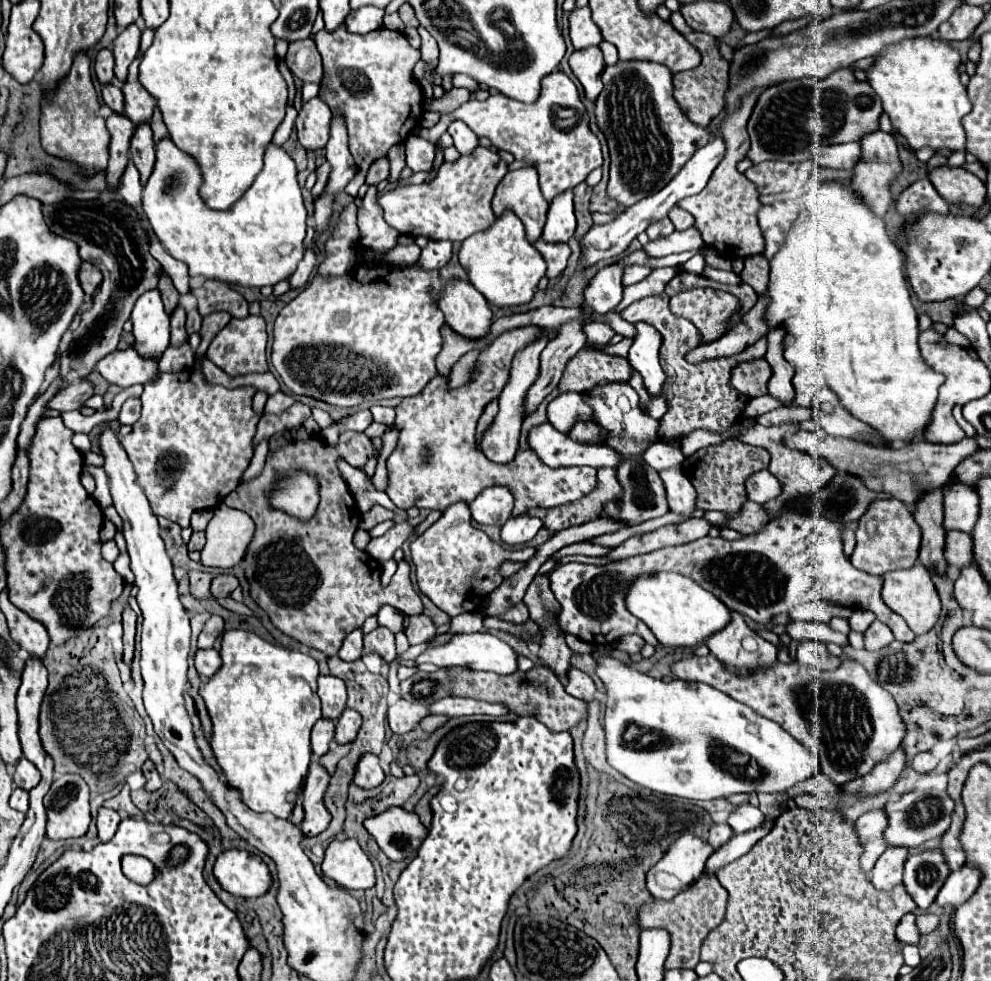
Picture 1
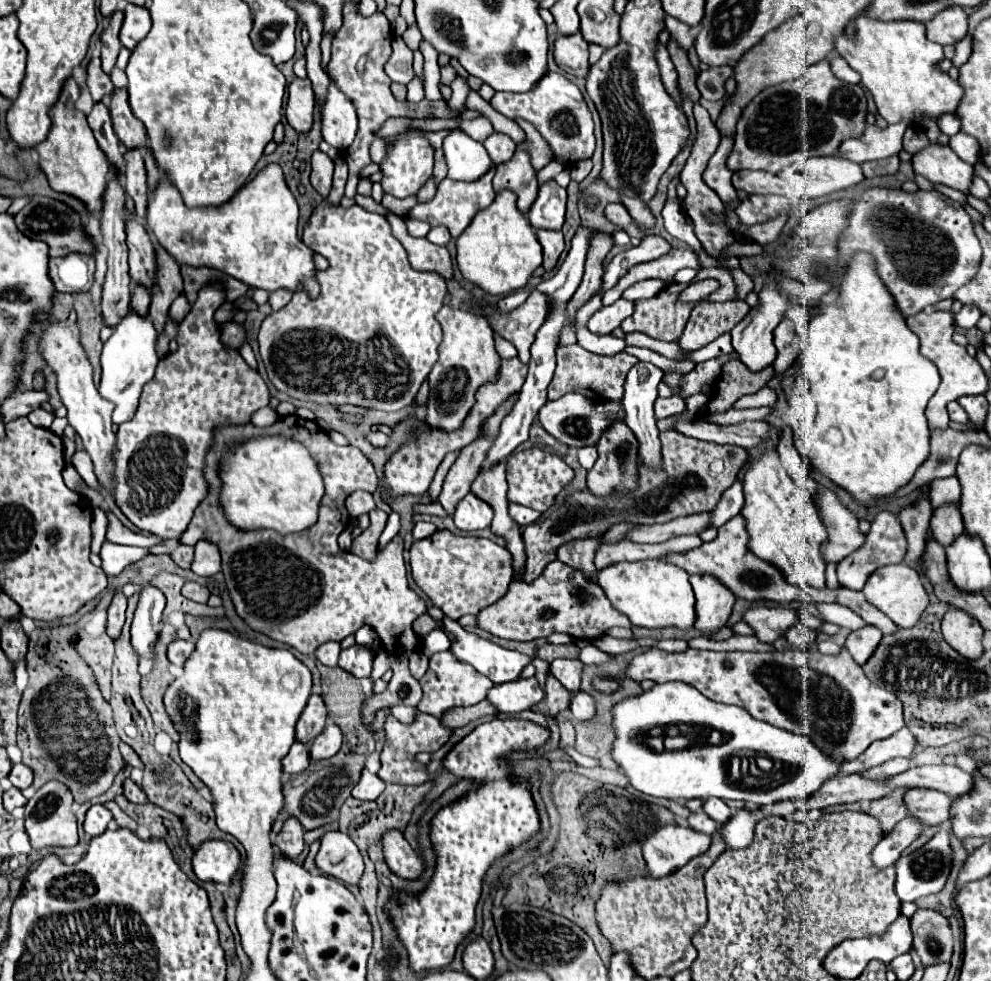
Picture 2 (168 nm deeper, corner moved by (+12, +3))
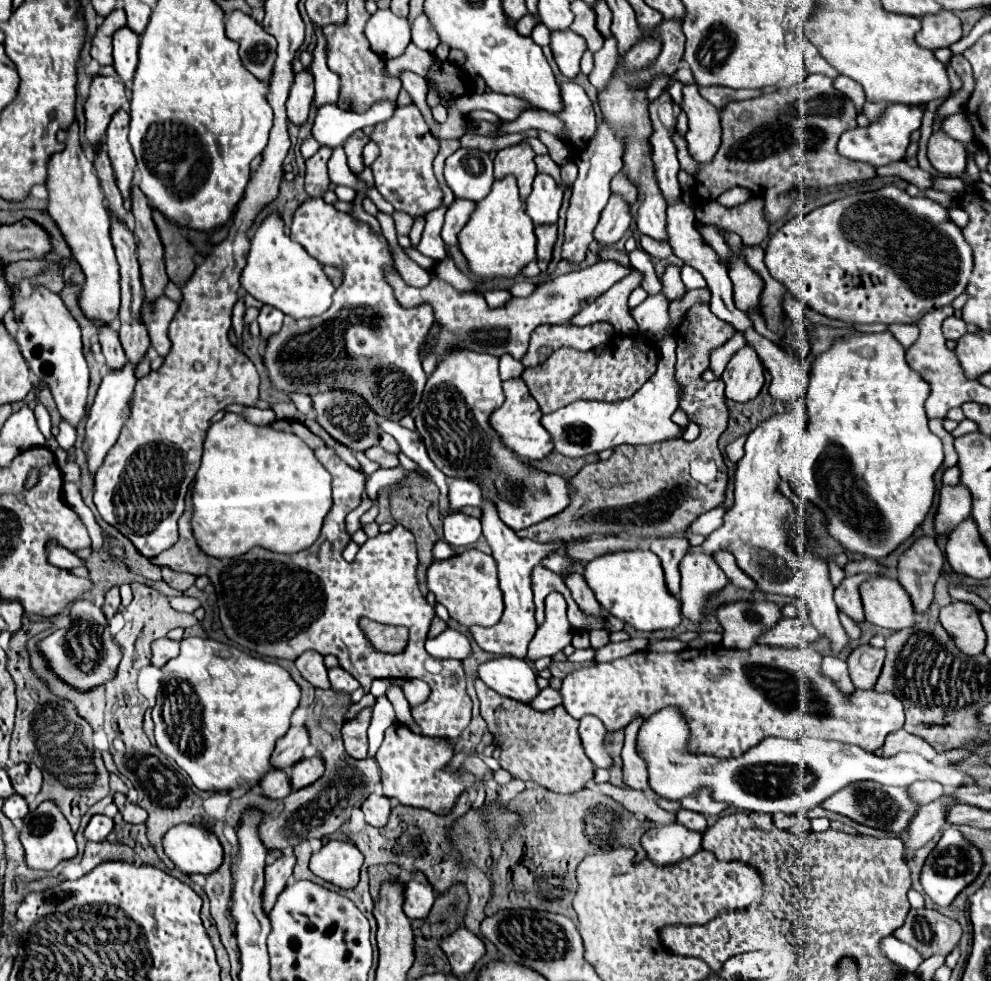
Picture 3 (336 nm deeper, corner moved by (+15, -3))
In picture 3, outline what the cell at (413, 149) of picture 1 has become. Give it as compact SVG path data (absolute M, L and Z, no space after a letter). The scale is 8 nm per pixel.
M414 104L396 108L390 120L376 124L370 140L380 148L380 156L372 164L376 188L382 198L394 206L394 210L406 212L412 218L426 218L428 212L440 208L444 192L432 170L432 160L438 154L438 140L432 136L424 116Z

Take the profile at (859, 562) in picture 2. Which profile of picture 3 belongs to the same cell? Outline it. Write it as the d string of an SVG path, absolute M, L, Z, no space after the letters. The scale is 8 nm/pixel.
M856 574L856 576L848 576L844 578L844 582L836 588L834 592L834 600L836 600L836 606L848 616L852 618L854 622L864 622L864 610L862 610L862 602L860 602L860 584L864 580L868 580L872 576L868 574Z

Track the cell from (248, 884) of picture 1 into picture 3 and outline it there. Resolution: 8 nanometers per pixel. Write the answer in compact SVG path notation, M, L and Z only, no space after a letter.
M178 824L164 834L166 856L186 874L210 874L222 864L224 852L214 832L194 824Z

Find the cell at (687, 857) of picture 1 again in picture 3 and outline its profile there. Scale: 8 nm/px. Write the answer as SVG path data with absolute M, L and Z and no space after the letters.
M666 824L654 826L642 836L642 846L648 852L648 858L658 864L676 864L702 848L702 834L696 830L688 830L682 824Z

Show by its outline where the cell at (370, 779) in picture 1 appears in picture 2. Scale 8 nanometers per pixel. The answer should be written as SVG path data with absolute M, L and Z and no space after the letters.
M363 768L363 774L351 794L359 800L375 800L383 792L383 788L385 788L385 782L377 774L371 774L367 768Z

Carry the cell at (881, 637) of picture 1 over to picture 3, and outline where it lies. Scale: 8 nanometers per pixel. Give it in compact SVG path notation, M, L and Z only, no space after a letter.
M870 644L858 646L850 652L848 656L848 668L850 668L850 678L856 688L862 690L872 690L878 676L880 668L884 664L884 650L874 648Z

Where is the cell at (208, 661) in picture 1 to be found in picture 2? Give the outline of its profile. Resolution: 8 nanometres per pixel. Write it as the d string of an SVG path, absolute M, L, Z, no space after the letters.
M175 640L169 650L167 656L175 666L183 666L187 662L187 658L193 654L195 650L195 642L193 640Z

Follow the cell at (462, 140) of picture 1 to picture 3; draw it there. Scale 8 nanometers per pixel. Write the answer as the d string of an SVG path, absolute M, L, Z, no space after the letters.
M460 148L446 158L444 180L456 198L478 202L490 194L492 158L478 148Z

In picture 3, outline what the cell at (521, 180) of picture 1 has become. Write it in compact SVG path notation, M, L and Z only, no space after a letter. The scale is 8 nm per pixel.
M526 142L498 150L496 158L494 158L494 178L514 174L518 180L520 196L522 196L522 200L526 200L532 190L532 180L536 176L534 156L536 156L534 150Z

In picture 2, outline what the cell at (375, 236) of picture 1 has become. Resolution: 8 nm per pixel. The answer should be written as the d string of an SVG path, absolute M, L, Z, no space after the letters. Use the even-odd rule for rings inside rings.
M321 202L307 226L305 226L305 232L303 232L303 242L323 254L327 260L329 260L329 268L323 270L323 272L315 272L315 278L321 286L321 292L319 292L319 298L307 298L307 290L299 289L293 293L293 298L287 306L283 306L281 310L277 312L271 312L263 324L261 324L261 330L259 330L259 352L261 352L261 358L263 358L263 364L265 364L265 370L269 374L269 380L273 382L273 386L291 396L291 398L297 398L297 400L307 400L307 402L317 402L317 404L353 404L353 406L363 406L363 408L379 408L379 410L387 410L387 412L393 412L393 410L401 410L405 406L411 406L413 400L415 400L415 394L421 386L421 382L429 376L435 360L437 360L437 348L439 348L439 342L443 338L443 330L441 330L441 324L437 322L435 318L435 312L437 308L443 306L443 300L447 296L447 282L441 274L437 272L419 272L415 270L411 264L409 264L409 258L407 258L407 250L401 246L401 242L397 238L393 238L391 234L391 226L387 222L385 216L381 214L375 214L375 212L367 212L365 208L353 204L351 208L341 208L341 206L331 206L327 202ZM369 350L377 350L377 356L369 356ZM369 392L373 392L377 398L369 400Z

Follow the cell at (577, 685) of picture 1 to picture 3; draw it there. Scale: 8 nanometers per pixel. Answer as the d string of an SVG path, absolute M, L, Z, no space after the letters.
M584 716L580 720L580 736L582 736L584 750L598 768L612 768L614 764L610 752L606 750L606 734L608 732L604 724L600 724L596 716Z

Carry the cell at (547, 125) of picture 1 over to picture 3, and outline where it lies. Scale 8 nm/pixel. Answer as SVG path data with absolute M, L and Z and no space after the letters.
M572 80L562 84L562 102L564 112L560 112L558 118L566 124L568 142L572 144L572 148L576 148L574 154L578 154L586 148L588 140L596 132L596 114L584 88Z

